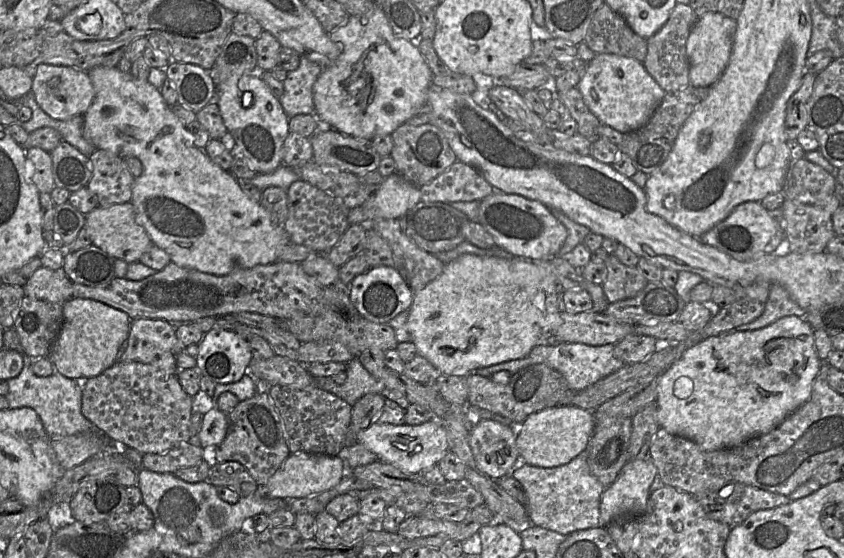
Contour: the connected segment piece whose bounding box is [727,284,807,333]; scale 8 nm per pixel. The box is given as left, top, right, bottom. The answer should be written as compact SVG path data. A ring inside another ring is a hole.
M771 284L770 292L763 313L750 323L740 325L727 333L751 331L764 328L775 321L787 317L806 317L807 311L793 301L784 287Z

